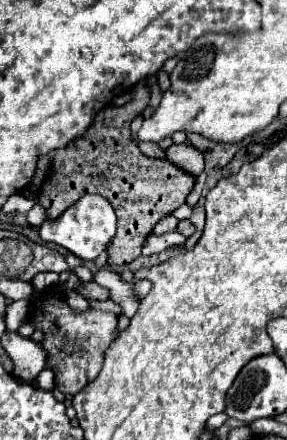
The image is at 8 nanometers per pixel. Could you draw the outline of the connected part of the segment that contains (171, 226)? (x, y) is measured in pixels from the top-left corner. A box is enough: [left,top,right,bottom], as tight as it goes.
[154,215,178,235]

